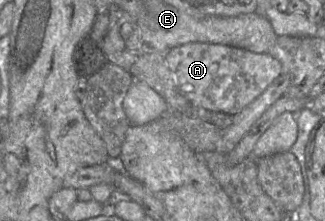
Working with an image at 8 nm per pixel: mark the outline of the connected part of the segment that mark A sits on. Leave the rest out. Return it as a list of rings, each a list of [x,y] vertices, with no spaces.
[[[189,43],[170,49],[164,60],[179,92],[198,108],[235,115],[260,96],[282,74],[281,63],[268,53],[204,43]]]

